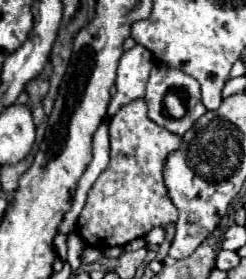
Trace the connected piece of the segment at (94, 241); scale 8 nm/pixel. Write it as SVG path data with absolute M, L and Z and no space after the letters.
M145 100L123 106L109 122L109 136L111 162L89 190L77 222L77 234L91 248L125 246L135 238L143 238L155 226L175 224L179 216L163 182L163 166L167 156L181 146L181 138L147 118Z

